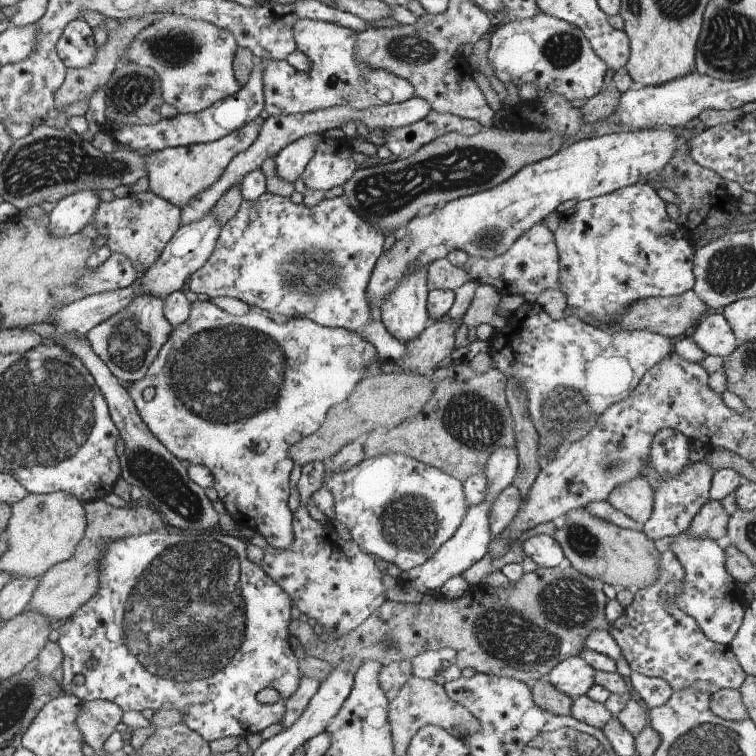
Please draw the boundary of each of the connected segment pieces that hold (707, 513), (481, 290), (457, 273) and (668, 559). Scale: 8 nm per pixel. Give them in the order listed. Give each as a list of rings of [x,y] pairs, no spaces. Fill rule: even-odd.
[[[708,501],[692,519],[691,525],[683,534],[713,541],[727,535],[729,515],[720,501]]]
[[[477,285],[474,298],[462,318],[468,328],[473,331],[482,323],[498,323],[496,308],[500,304],[502,293],[492,285]]]
[[[447,257],[431,262],[427,266],[427,287],[429,290],[450,289],[455,291],[469,280],[467,271],[457,267]]]
[[[668,549],[661,554],[658,563],[660,564],[660,572],[658,572],[658,580],[654,582],[655,584],[640,588],[635,593],[631,606],[625,609],[618,620],[613,623],[609,622],[609,626],[606,628],[619,644],[622,655],[628,661],[630,668],[634,672],[649,677],[663,678],[671,684],[673,692],[684,687],[708,691],[710,694],[717,693],[720,689],[739,690],[747,674],[742,670],[729,645],[724,646],[708,640],[700,630],[696,619],[672,602],[672,596],[680,590],[686,576],[678,557],[674,554],[674,551]]]

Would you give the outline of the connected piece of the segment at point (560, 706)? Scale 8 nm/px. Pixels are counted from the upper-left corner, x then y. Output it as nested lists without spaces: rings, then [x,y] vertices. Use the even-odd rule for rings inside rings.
[[[542,678],[536,681],[532,685],[531,691],[533,701],[540,708],[560,716],[571,714],[571,706],[574,704],[574,700],[570,695],[558,690],[548,678]]]

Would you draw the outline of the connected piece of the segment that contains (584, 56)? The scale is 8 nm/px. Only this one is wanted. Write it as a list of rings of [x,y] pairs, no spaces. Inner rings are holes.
[[[538,11],[532,18],[502,21],[490,33],[487,53],[496,78],[505,86],[537,84],[538,92],[550,90],[567,101],[586,100],[602,90],[607,63],[595,53],[586,35],[565,20]]]

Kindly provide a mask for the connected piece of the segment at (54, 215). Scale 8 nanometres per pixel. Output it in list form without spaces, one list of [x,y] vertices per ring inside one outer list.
[[[95,190],[78,191],[58,201],[49,216],[49,231],[58,238],[80,233],[92,222],[100,198]]]

